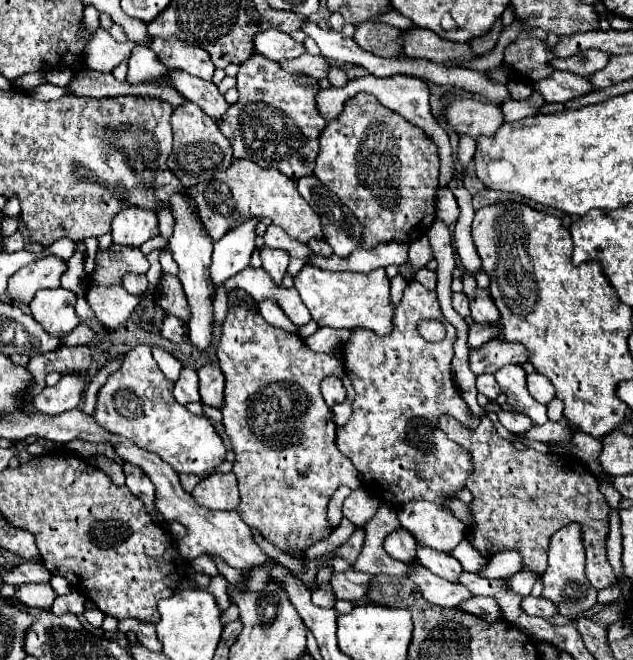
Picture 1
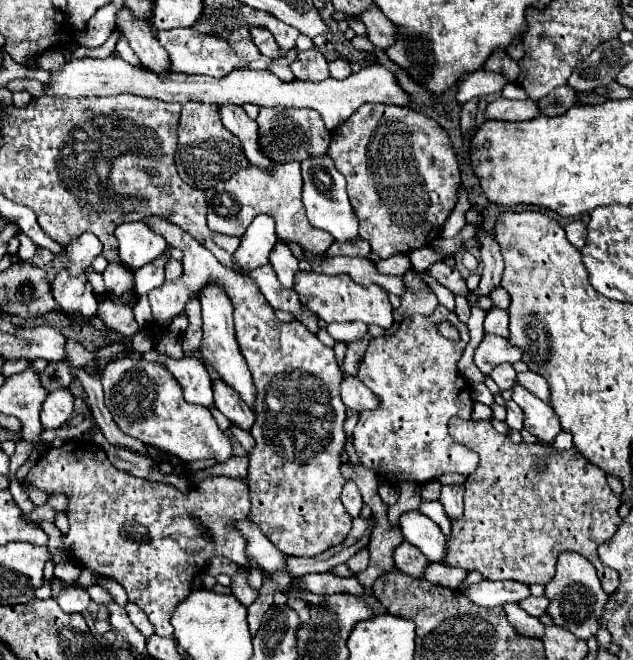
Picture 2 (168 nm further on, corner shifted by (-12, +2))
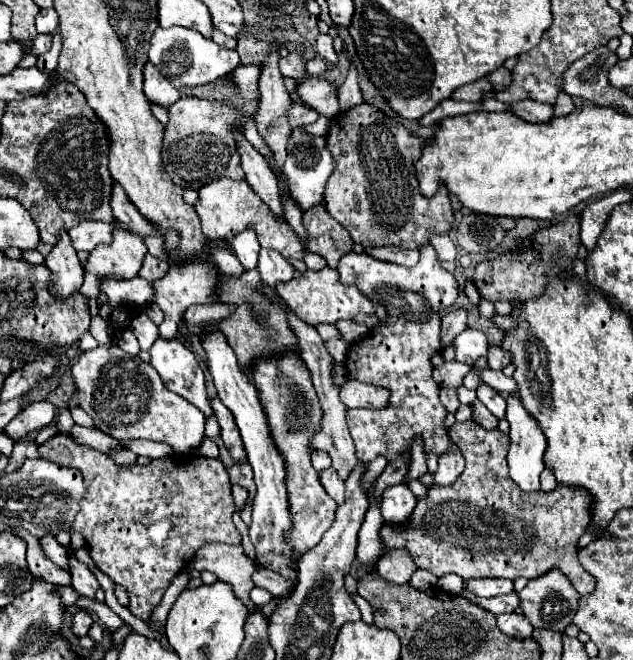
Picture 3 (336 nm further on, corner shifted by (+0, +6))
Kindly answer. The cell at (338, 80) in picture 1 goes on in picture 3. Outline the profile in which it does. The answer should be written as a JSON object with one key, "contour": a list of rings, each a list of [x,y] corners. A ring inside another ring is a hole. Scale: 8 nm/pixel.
{"contour":[[[314,57],[314,59],[306,61],[306,73],[308,73],[310,77],[322,75],[324,69],[326,69],[326,65],[324,65],[324,59],[322,59],[322,57]]]}

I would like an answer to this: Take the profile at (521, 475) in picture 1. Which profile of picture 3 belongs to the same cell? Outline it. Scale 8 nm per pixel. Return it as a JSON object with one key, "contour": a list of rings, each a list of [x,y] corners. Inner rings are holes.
{"contour":[[[476,421],[454,423],[448,429],[448,435],[464,455],[466,467],[462,475],[448,487],[440,487],[432,483],[428,487],[428,495],[418,499],[412,517],[404,525],[390,525],[384,521],[380,529],[380,539],[384,543],[384,551],[406,549],[412,555],[412,561],[418,569],[426,569],[436,577],[456,573],[464,581],[478,577],[504,577],[504,579],[536,579],[550,569],[560,569],[570,577],[572,585],[580,595],[588,595],[594,589],[594,577],[588,575],[578,563],[576,541],[584,535],[590,523],[590,503],[592,497],[584,489],[572,489],[558,485],[554,491],[544,493],[524,493],[508,475],[506,453],[510,447],[508,435],[498,429],[484,429]]]}

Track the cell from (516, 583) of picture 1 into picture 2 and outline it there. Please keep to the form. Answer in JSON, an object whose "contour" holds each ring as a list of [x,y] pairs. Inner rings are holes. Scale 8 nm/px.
{"contour":[[[482,581],[462,589],[460,593],[480,607],[498,607],[526,599],[530,595],[530,587],[520,585],[520,581]]]}

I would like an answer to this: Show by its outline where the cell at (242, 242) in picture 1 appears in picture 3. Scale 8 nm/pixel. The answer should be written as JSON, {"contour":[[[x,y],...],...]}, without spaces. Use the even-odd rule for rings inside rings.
{"contour":[[[246,229],[242,233],[238,233],[232,241],[232,247],[236,251],[236,257],[240,261],[240,265],[248,271],[254,269],[258,263],[258,251],[260,251],[260,243],[256,239],[256,233],[252,229]]]}

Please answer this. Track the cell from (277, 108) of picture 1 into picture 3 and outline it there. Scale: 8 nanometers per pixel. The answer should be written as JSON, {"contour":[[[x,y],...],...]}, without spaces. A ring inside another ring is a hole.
{"contour":[[[292,105],[292,109],[288,111],[290,127],[296,127],[296,125],[312,125],[312,123],[316,123],[316,119],[318,119],[318,113],[312,111],[312,109],[306,109],[304,105]]]}

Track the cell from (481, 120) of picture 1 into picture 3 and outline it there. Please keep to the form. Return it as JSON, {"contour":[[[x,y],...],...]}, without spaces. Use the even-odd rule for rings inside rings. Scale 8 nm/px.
{"contour":[[[518,101],[512,103],[512,113],[516,113],[520,119],[528,123],[548,123],[552,115],[552,105],[538,103],[538,101]]]}

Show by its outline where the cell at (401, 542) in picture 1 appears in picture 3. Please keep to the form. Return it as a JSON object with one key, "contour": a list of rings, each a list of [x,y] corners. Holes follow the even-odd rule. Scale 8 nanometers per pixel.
{"contour":[[[398,549],[394,553],[392,551],[384,553],[380,557],[380,561],[376,563],[376,569],[378,569],[380,577],[384,577],[386,581],[392,581],[396,585],[404,585],[404,583],[408,583],[408,579],[416,571],[416,565],[412,563],[412,557],[404,549]]]}

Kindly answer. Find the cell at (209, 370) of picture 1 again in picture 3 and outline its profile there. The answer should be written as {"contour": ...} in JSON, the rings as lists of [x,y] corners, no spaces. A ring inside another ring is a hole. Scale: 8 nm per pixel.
{"contour":[[[218,397],[212,399],[212,409],[214,409],[214,415],[216,415],[220,427],[222,427],[222,441],[228,447],[234,463],[244,463],[246,453],[244,453],[244,445],[242,445],[242,439],[240,439],[240,433],[236,429],[236,421],[234,421],[232,413]]]}

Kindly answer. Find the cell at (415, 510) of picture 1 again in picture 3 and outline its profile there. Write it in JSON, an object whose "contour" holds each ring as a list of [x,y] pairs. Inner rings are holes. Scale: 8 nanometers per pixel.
{"contour":[[[452,443],[452,453],[444,453],[444,457],[438,457],[438,471],[434,475],[434,483],[452,485],[462,471],[464,471],[464,457],[460,449]]]}

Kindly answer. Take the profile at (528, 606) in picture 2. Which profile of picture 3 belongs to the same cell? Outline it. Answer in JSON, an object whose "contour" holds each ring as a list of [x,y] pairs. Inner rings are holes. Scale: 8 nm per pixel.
{"contour":[[[462,589],[460,591],[460,597],[488,609],[490,613],[494,615],[502,615],[502,613],[512,613],[516,607],[518,607],[518,597],[516,593],[510,593],[510,595],[496,595],[496,597],[476,597],[474,593],[468,593],[468,589]]]}

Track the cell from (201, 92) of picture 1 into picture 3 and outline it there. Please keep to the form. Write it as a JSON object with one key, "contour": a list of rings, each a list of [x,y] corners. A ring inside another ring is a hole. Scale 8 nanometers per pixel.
{"contour":[[[236,133],[234,135],[238,141],[240,157],[242,157],[242,169],[246,173],[246,183],[258,193],[258,197],[270,207],[270,211],[276,217],[284,217],[284,205],[280,199],[280,189],[278,189],[278,179],[274,177],[272,169],[268,169],[266,159],[250,145],[246,143],[246,137]]]}

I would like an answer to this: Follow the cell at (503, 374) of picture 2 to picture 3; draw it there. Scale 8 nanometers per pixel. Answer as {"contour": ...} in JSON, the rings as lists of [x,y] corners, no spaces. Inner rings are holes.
{"contour":[[[492,345],[488,349],[488,367],[490,369],[504,369],[510,363],[512,363],[512,353],[502,349],[500,345]]]}

